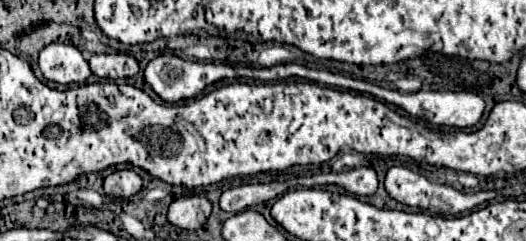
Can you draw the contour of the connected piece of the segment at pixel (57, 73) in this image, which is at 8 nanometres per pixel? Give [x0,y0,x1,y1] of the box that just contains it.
[38,44,92,84]

